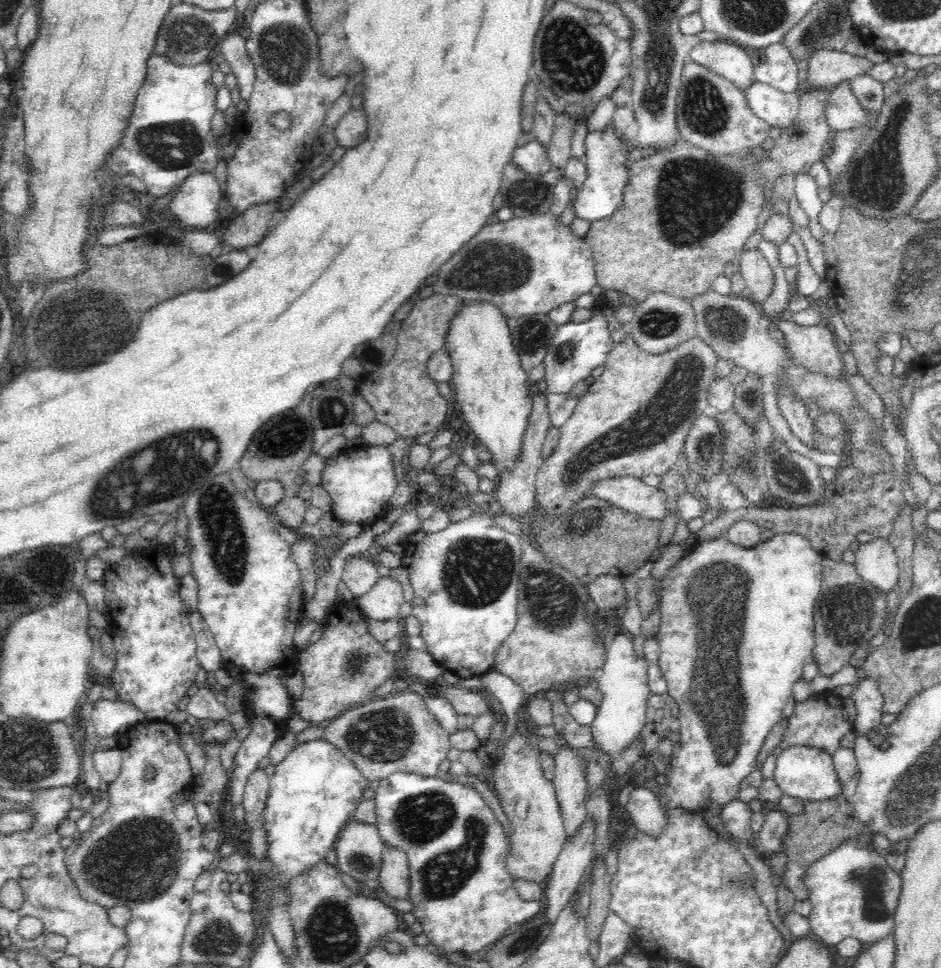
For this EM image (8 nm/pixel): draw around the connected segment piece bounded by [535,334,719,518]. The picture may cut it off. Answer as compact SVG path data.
M631 334L624 338L621 343L614 344L612 350L609 352L609 356L606 358L604 372L600 374L597 380L588 382L587 391L579 398L572 416L569 416L568 420L559 428L561 430L561 436L556 449L553 450L548 458L544 458L542 464L540 464L540 470L538 470L538 474L536 474L536 502L540 504L540 508L546 510L546 516L548 516L548 518L560 518L560 516L568 514L568 511L574 510L582 500L587 499L594 485L600 484L602 480L623 478L623 476L633 476L641 479L642 476L648 476L649 474L661 476L661 474L672 469L675 465L674 463L680 459L683 453L686 438L688 437L692 424L694 424L699 416L704 415L704 408L709 404L709 389L715 380L715 371L718 362L718 355L716 355L712 346L702 341L698 336L685 341L683 344L678 345L677 348L668 349L664 353L656 354L643 352L643 350L636 345L636 342L632 340Z

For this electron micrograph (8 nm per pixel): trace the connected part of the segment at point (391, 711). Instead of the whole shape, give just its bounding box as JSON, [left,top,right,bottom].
[324,686,451,782]

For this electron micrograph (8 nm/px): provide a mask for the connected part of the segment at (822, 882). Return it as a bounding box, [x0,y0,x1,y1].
[803,838,902,946]

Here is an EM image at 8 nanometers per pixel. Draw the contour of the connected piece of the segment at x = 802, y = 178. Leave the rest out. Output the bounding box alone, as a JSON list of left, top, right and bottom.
[795,173,823,235]

